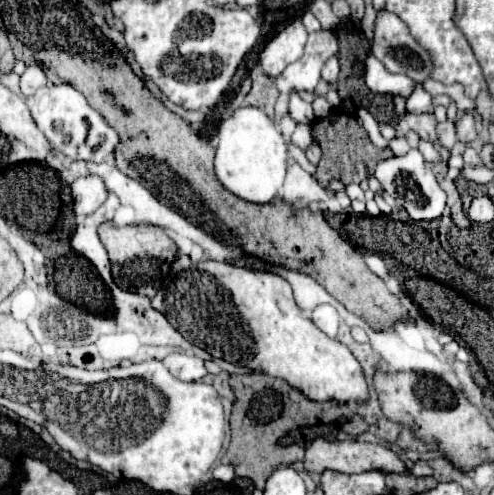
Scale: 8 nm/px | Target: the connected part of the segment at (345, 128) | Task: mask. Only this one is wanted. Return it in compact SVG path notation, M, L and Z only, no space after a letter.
M331 109L331 113L313 123L313 141L321 147L323 155L317 165L317 179L325 185L329 179L341 179L343 183L361 183L369 175L373 175L373 167L391 155L389 147L377 149L365 129L357 123L357 119L343 109Z

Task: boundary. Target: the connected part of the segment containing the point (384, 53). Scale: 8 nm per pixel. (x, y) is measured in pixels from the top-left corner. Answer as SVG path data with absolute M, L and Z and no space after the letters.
M381 11L377 13L377 21L375 21L375 37L373 37L373 53L375 57L387 67L387 71L391 73L401 73L407 75L415 81L425 81L431 77L433 73L433 61L429 51L425 51L409 33L407 25L395 17L395 13L389 11Z

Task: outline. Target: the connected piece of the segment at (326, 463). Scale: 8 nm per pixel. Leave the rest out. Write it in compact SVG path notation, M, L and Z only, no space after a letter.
M317 437L305 451L305 469L313 473L323 473L325 469L339 471L339 473L363 473L363 471L383 471L383 473L409 473L415 477L429 477L433 475L431 465L425 459L419 459L411 469L401 461L401 457L391 451L385 445L379 443L365 443L365 441L355 441L355 439L345 439L345 441L327 441L323 437Z

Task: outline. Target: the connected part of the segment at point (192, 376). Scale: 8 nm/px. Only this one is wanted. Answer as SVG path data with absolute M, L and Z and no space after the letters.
M171 353L163 359L163 365L171 371L173 377L181 381L199 381L207 375L203 361L187 353Z

